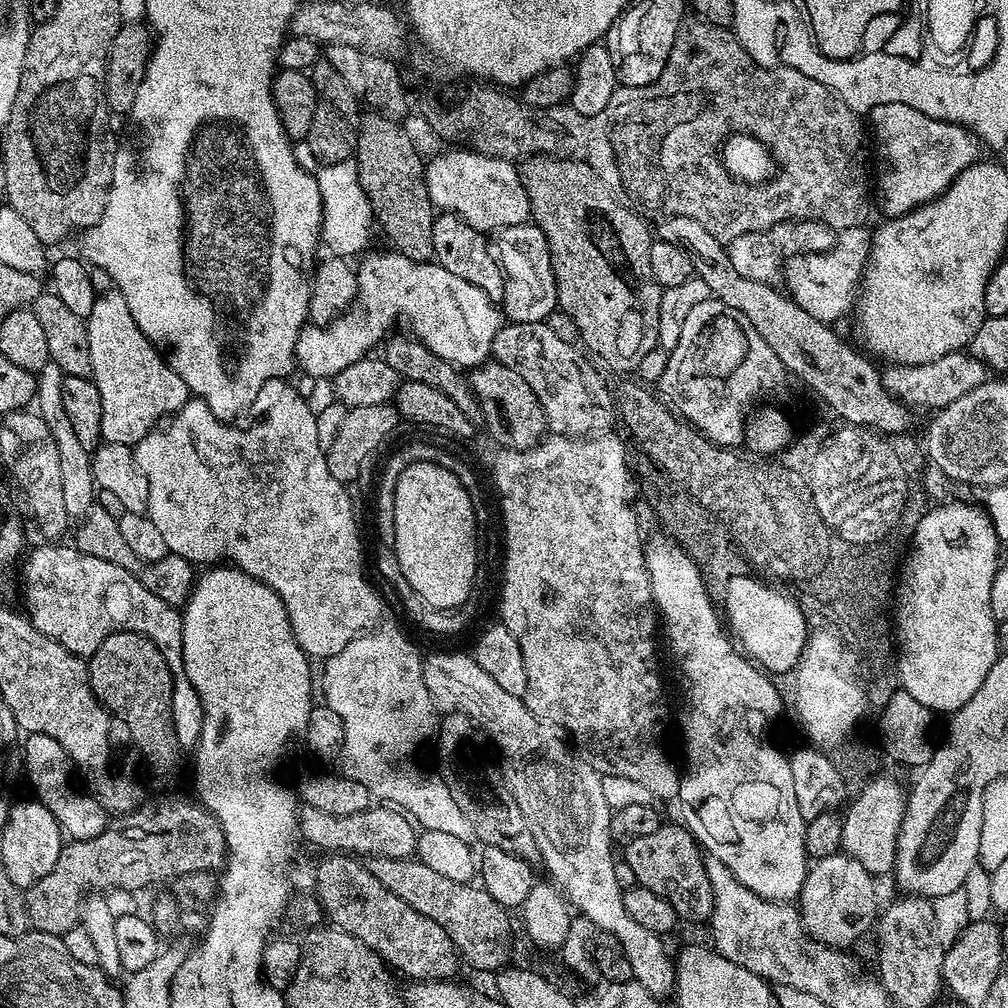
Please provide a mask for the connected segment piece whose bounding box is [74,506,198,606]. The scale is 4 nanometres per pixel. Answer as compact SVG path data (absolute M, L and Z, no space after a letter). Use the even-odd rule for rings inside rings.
M93 506L77 524L80 525L76 528L74 547L82 554L94 554L94 558L103 558L105 562L114 562L114 566L122 566L122 570L139 578L142 586L146 586L146 590L158 594L162 602L173 606L183 606L188 603L188 596L198 575L192 561L169 554L158 562L147 564L145 560L138 558L138 554L134 554L134 550L130 550L130 546L126 546L118 530L118 519L106 514L105 510L97 506Z

